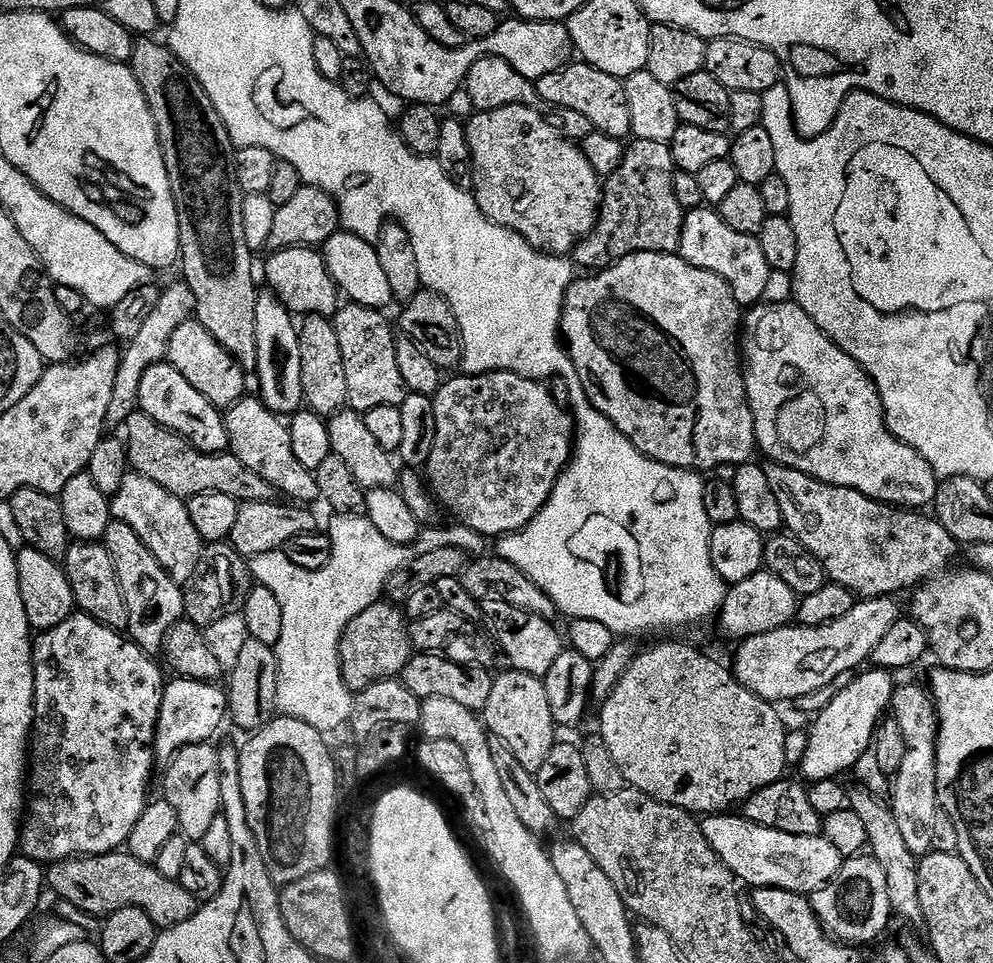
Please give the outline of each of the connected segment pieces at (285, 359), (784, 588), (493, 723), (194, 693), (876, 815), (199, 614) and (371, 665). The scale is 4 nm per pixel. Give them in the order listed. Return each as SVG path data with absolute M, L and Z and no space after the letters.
M271 290L257 295L254 310L254 330L258 330L258 358L254 375L260 379L259 399L271 412L295 414L304 404L302 390L302 350L297 317L276 297Z
M762 570L746 582L731 585L725 591L724 604L718 613L720 628L733 642L749 640L752 636L766 634L770 630L787 628L797 619L798 597L795 590L782 582L773 572Z
M507 670L492 681L490 702L486 702L482 719L489 733L503 738L506 746L510 746L514 758L518 758L525 770L537 772L542 770L542 762L546 762L546 754L558 742L558 725L554 722L554 714L550 714L550 702L546 699L546 686L543 679L525 672Z
M172 678L164 685L162 710L156 727L156 759L161 765L172 763L186 746L207 744L229 715L228 693L219 683L207 684Z
M856 786L848 793L848 807L853 808L862 818L866 829L870 855L876 859L886 874L886 885L889 890L890 906L893 913L901 916L908 924L923 925L922 902L918 899L918 870L920 860L908 849L902 838L898 821L894 819L891 807L881 797L870 794L865 788Z
M231 543L207 545L194 578L184 588L184 615L191 624L206 629L218 622L218 618L226 618L226 614L243 613L244 603L253 587L249 561L240 556Z
M391 602L371 604L350 626L346 626L340 643L342 678L353 694L365 692L383 680L394 680L414 655L412 639L408 633L410 621L397 605Z

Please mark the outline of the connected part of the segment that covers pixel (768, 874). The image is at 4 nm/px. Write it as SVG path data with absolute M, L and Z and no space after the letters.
M708 814L700 820L706 842L722 858L737 881L757 888L781 888L791 892L811 894L830 883L842 870L846 857L838 854L823 834L818 836L795 836L782 834L782 830L770 830L744 819L740 814Z

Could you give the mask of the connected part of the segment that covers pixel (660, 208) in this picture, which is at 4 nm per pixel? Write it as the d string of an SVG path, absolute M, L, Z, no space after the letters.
M633 139L625 147L622 166L603 181L600 216L590 235L572 249L571 259L581 269L599 270L635 252L679 253L685 211L674 198L677 171L668 144Z

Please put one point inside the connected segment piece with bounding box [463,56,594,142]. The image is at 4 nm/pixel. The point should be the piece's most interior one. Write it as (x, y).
(491, 83)

